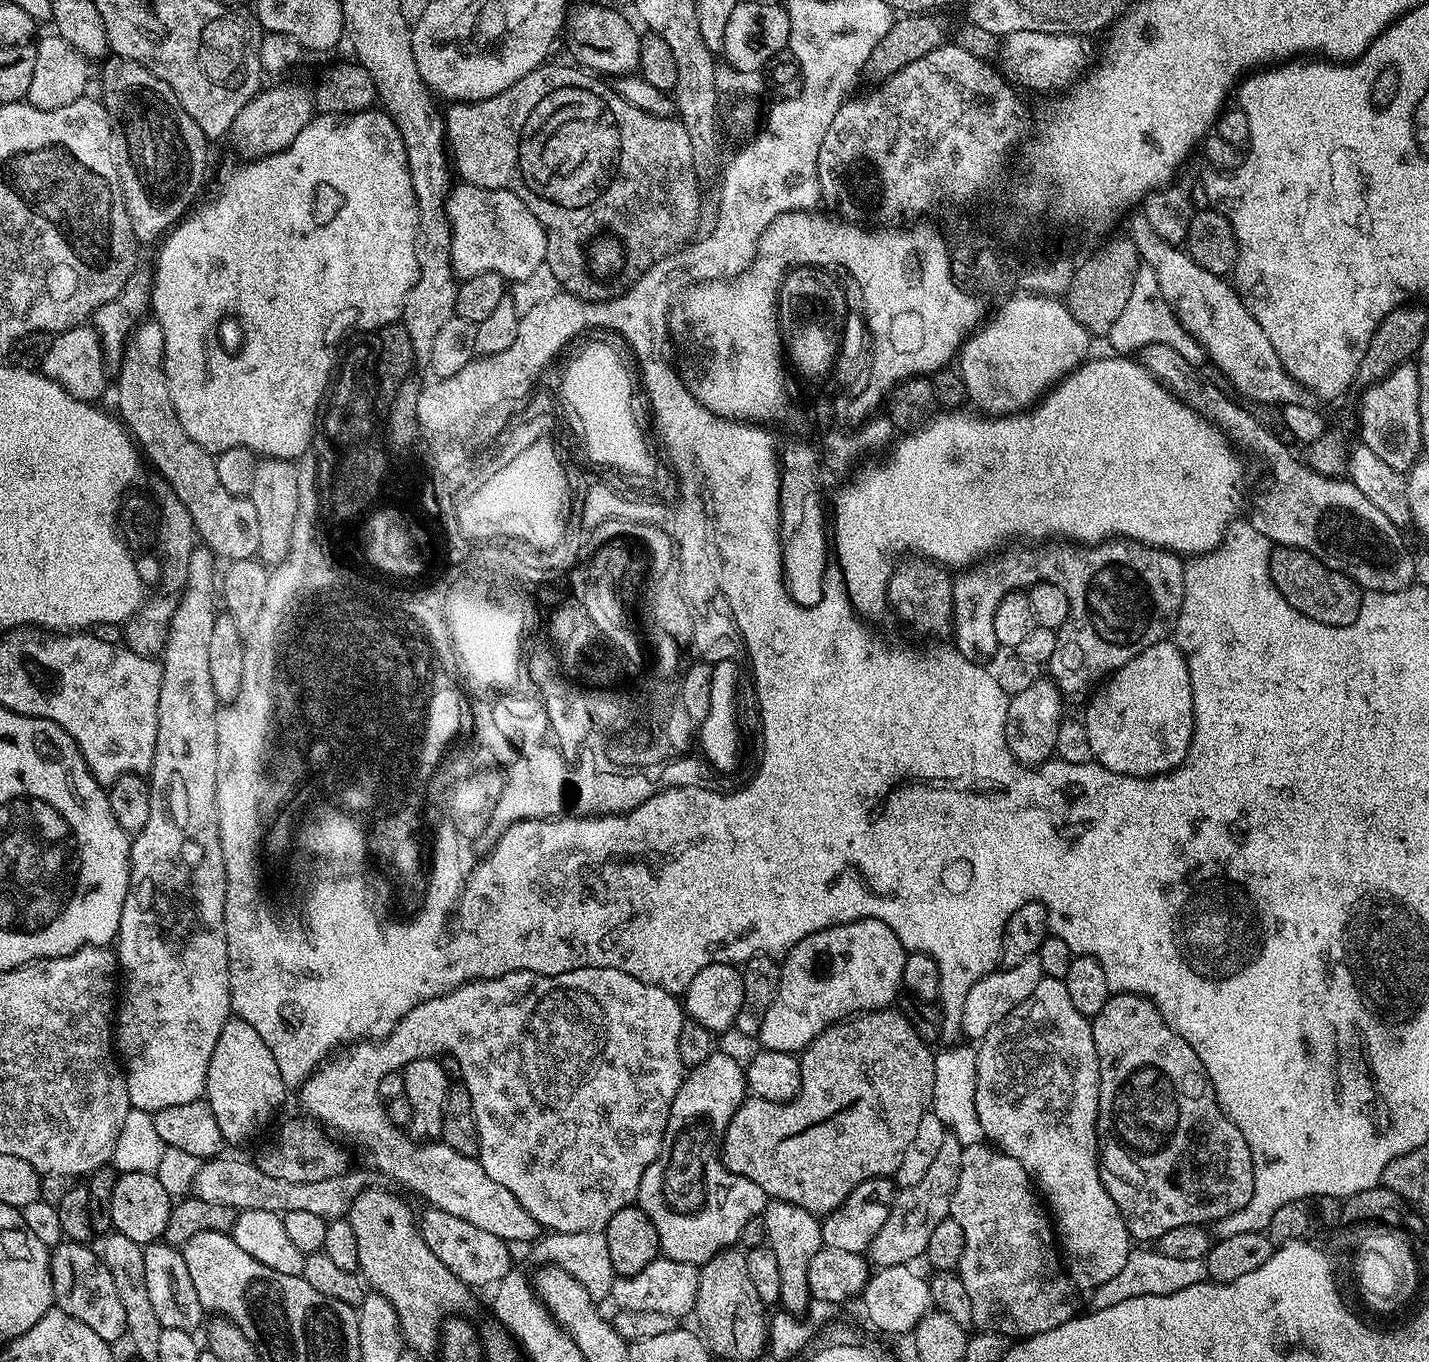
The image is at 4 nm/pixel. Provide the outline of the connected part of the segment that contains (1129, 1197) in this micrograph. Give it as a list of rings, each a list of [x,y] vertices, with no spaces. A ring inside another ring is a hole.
[[[1117,992],[1109,995],[1106,1006],[1091,1017],[1094,1034],[1094,1050],[1100,1063],[1100,1113],[1096,1119],[1096,1135],[1098,1137],[1098,1155],[1100,1158],[1100,1177],[1122,1218],[1128,1223],[1128,1234],[1133,1241],[1150,1240],[1156,1242],[1176,1226],[1187,1224],[1211,1225],[1217,1220],[1226,1218],[1238,1210],[1242,1210],[1250,1202],[1254,1194],[1254,1166],[1250,1146],[1246,1138],[1242,1138],[1242,1130],[1230,1122],[1230,1118],[1220,1109],[1219,1098],[1212,1085],[1212,1077],[1206,1066],[1200,1061],[1196,1049],[1190,1046],[1186,1038],[1173,1030],[1171,1024],[1164,1021],[1164,1013],[1152,1005],[1152,1001],[1144,996],[1135,996],[1132,992]]]

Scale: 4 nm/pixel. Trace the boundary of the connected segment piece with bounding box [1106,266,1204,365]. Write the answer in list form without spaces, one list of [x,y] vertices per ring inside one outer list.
[[[1142,266],[1136,272],[1134,287],[1130,292],[1129,301],[1126,302],[1126,308],[1122,310],[1121,317],[1114,322],[1106,338],[1113,347],[1111,349],[1120,354],[1134,354],[1150,345],[1166,345],[1194,365],[1199,365],[1201,358],[1204,358],[1202,346],[1181,325],[1175,311],[1160,292],[1155,272],[1147,266]]]

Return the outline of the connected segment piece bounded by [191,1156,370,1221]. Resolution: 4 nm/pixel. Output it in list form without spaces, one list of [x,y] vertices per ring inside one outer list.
[[[226,1156],[211,1157],[202,1165],[192,1184],[191,1193],[205,1202],[224,1204],[235,1208],[238,1212],[245,1208],[250,1210],[270,1210],[281,1214],[290,1210],[306,1210],[310,1214],[318,1214],[324,1220],[339,1220],[347,1217],[348,1207],[370,1187],[370,1180],[364,1172],[346,1170],[342,1175],[326,1178],[322,1182],[286,1182],[282,1178],[270,1178],[270,1174],[262,1174],[255,1163]]]

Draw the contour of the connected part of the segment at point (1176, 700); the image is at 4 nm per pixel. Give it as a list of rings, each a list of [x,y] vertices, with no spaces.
[[[1171,639],[1160,640],[1142,650],[1142,654],[1130,658],[1126,666],[1103,681],[1102,687],[1087,701],[1086,707],[1088,709],[1082,715],[1082,722],[1090,734],[1090,748],[1095,763],[1104,768],[1127,776],[1162,776],[1180,767],[1188,756],[1192,731],[1196,725],[1190,670],[1188,659]]]

